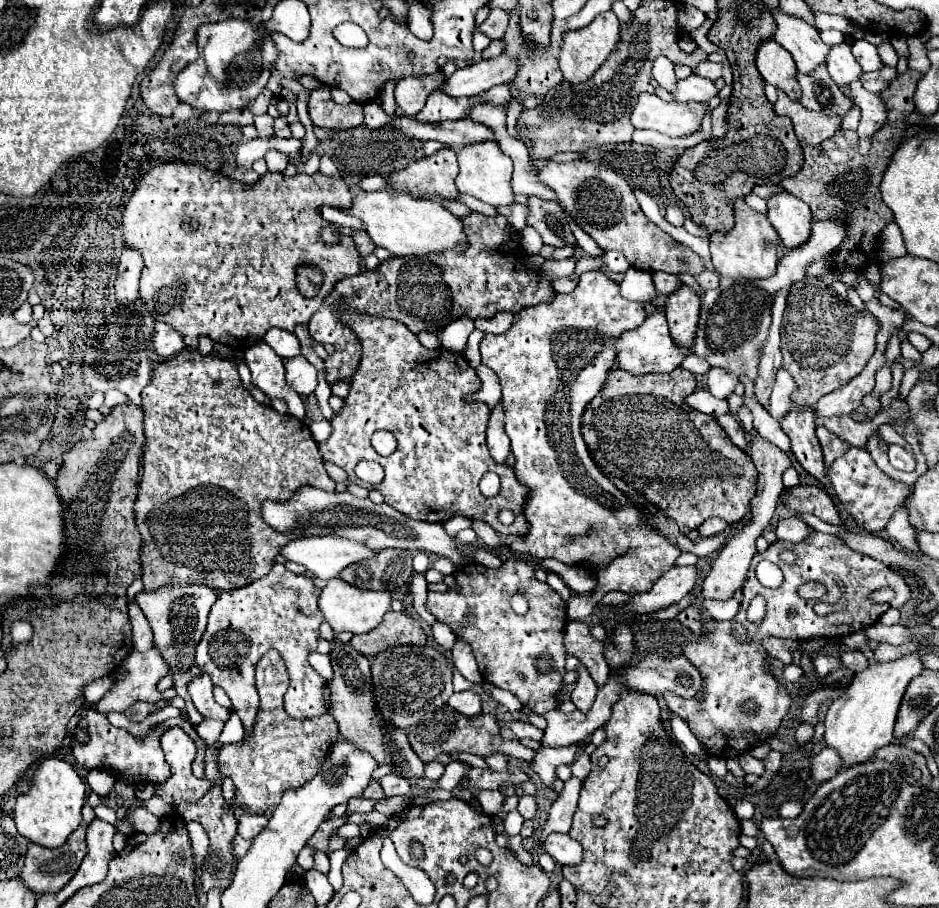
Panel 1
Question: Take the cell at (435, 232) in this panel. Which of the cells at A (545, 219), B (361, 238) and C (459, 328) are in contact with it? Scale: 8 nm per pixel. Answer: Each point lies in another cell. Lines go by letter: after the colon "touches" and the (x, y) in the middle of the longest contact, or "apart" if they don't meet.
A: apart
B: touches (370, 237)
C: apart

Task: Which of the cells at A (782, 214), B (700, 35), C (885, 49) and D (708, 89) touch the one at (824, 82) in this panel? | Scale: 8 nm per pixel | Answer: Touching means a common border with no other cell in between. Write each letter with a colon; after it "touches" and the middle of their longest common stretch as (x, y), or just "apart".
A: apart
B: apart
C: apart
D: apart

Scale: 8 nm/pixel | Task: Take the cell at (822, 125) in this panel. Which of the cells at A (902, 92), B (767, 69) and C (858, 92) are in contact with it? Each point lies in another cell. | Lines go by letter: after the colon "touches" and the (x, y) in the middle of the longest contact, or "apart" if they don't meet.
A: touches (821, 142)
B: touches (788, 95)
C: apart

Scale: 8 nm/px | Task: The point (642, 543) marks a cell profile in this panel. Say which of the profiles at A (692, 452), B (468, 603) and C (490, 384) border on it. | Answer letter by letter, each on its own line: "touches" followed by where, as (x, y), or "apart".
A: touches (581, 422)
B: touches (566, 610)
C: touches (497, 379)

